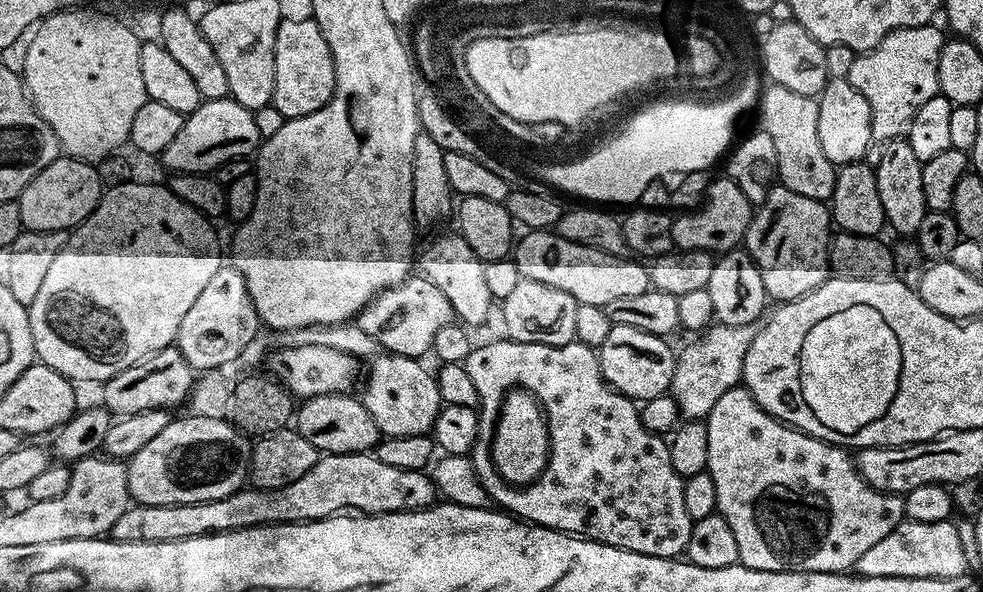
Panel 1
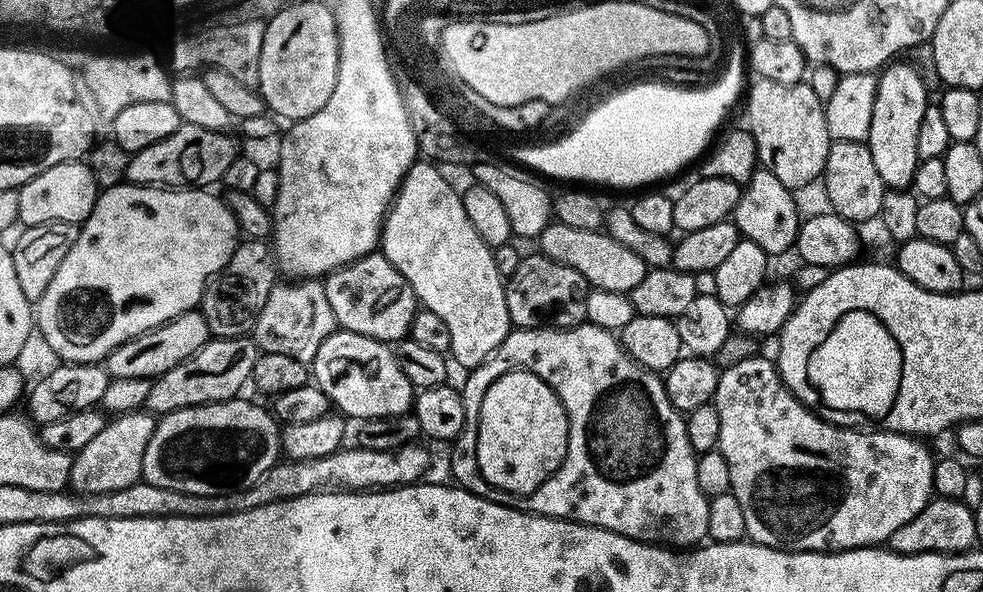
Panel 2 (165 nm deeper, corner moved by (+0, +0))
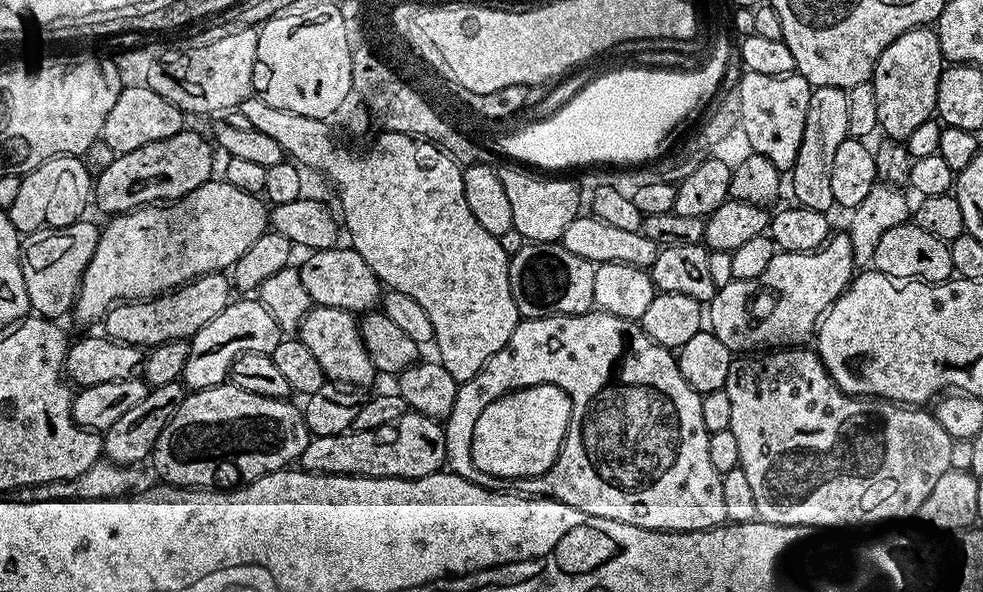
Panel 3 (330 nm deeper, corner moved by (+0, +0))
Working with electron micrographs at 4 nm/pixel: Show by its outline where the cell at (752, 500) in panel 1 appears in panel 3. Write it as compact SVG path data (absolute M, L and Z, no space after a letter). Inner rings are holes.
M794 346L794 347L791 347L791 348L785 348L785 349L781 349L781 350L772 350L772 351L769 351L769 352L766 352L766 353L764 353L764 352L763 352L763 351L760 351L760 350L757 350L757 351L755 351L755 352L753 352L753 353L751 353L751 354L740 354L740 355L737 355L737 356L736 356L736 357L735 357L735 359L733 359L733 362L732 362L732 365L731 365L731 366L730 366L730 374L729 374L729 375L728 375L728 377L727 377L727 378L726 378L726 382L725 382L725 383L724 383L724 387L723 387L723 388L725 388L725 389L726 389L726 391L727 391L727 392L728 392L728 393L729 393L729 394L730 394L730 407L731 407L731 413L730 413L730 431L731 431L731 432L732 432L732 433L733 433L733 434L734 434L734 442L738 442L738 458L739 458L739 459L740 459L740 463L739 463L739 465L738 465L738 466L739 466L739 468L741 468L741 470L742 470L742 471L744 471L744 473L745 473L745 474L746 474L746 478L747 478L747 480L748 480L748 481L749 481L749 482L750 482L750 491L751 491L751 492L752 492L752 493L754 493L754 506L755 506L755 507L756 507L756 515L757 515L757 517L759 517L759 519L761 519L761 520L763 520L763 521L764 521L764 523L766 523L766 524L777 524L777 525L778 525L778 526L799 526L799 527L800 527L800 528L807 528L807 529L809 529L809 530L828 530L828 529L824 529L824 528L864 528L864 527L866 527L866 526L867 526L867 524L888 524L888 523L890 523L890 522L891 522L891 520L908 520L908 519L909 519L909 520L910 520L910 521L911 521L911 520L912 520L912 519L913 519L913 517L915 517L915 515L916 515L916 511L917 511L917 510L918 510L918 506L922 506L922 502L926 502L926 498L927 498L927 496L929 496L929 494L930 494L930 490L934 490L934 486L935 486L935 485L936 485L936 483L938 483L938 478L942 478L942 474L946 474L946 473L947 473L947 472L948 472L948 470L949 470L949 468L951 468L951 462L950 462L950 452L951 452L951 446L952 446L952 444L953 444L953 439L952 439L952 436L951 436L951 435L950 435L950 434L946 434L946 430L942 430L942 426L941 426L941 425L940 425L940 423L939 423L939 422L937 422L937 420L936 420L936 418L935 418L935 415L933 415L933 413L932 413L932 412L931 412L931 411L928 411L928 410L925 410L925 409L924 409L924 408L923 408L923 407L920 407L920 406L905 406L905 405L903 405L903 404L897 404L897 403L895 403L895 402L889 402L889 401L887 401L887 400L882 400L882 399L879 399L879 398L857 398L857 397L855 397L855 396L846 396L846 395L844 395L844 393L843 393L843 392L841 392L841 391L840 391L840 387L839 387L839 386L837 386L837 385L836 385L836 383L835 383L835 382L834 382L834 381L832 381L832 379L831 379L831 378L830 378L830 374L829 374L829 373L828 373L828 371L827 371L827 370L826 370L826 366L825 366L825 365L824 365L824 364L823 364L823 363L822 363L822 362L821 362L821 360L820 360L820 354L819 354L819 352L817 352L817 351L815 351L815 350L811 350L811 349L809 349L809 351L808 351L808 350L806 350L806 349L804 349L804 348L796 348L796 347L800 347L800 346Z

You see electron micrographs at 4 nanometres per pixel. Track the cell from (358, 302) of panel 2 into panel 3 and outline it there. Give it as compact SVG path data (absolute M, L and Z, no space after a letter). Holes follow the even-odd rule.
M333 246L331 248L318 248L307 253L304 261L298 264L302 286L306 288L313 305L322 308L341 308L353 314L364 314L375 309L382 300L382 285L380 279L366 266L362 254L358 254L351 246Z

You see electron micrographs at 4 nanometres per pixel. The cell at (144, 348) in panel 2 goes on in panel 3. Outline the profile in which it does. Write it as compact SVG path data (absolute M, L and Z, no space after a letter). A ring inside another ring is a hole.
M207 272L205 276L189 280L187 284L181 284L179 288L166 292L163 296L139 302L117 303L104 315L103 331L111 340L121 340L151 350L157 344L165 344L171 340L188 340L198 330L202 330L206 322L218 318L218 314L226 310L233 296L233 285L224 272Z

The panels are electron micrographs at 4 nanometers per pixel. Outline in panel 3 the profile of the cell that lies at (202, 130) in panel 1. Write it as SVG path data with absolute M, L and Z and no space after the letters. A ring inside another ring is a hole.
M185 130L165 140L150 142L117 155L106 170L94 180L94 204L107 214L132 212L135 208L156 206L161 202L179 200L181 196L198 190L213 179L212 152L214 148L196 132Z

